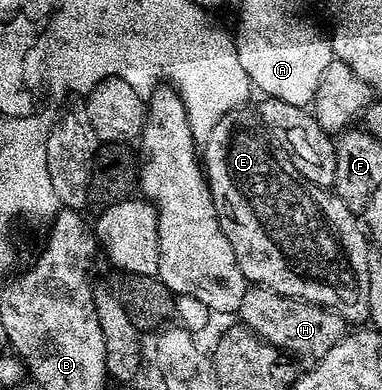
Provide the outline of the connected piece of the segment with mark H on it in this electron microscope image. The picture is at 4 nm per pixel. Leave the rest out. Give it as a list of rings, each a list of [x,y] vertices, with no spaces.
[[[249,286],[242,297],[238,318],[243,326],[256,332],[261,339],[297,360],[321,359],[326,353],[330,353],[330,349],[334,349],[334,345],[338,345],[338,341],[346,334],[345,321],[338,313],[289,295],[283,295],[269,287]]]

